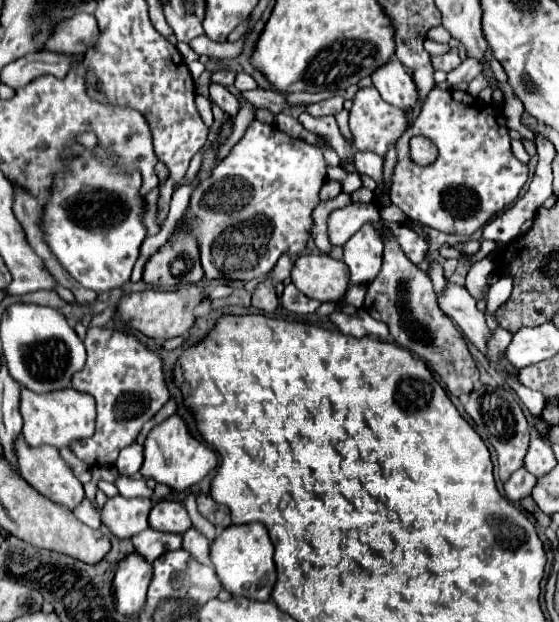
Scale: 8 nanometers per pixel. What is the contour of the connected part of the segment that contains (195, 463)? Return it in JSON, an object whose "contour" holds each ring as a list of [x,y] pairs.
{"contour":[[[173,414],[161,424],[157,424],[145,438],[145,462],[141,466],[141,474],[145,478],[155,478],[155,482],[169,484],[177,492],[189,490],[193,484],[203,480],[217,466],[217,454],[211,446],[199,442],[187,428],[187,422]]]}

